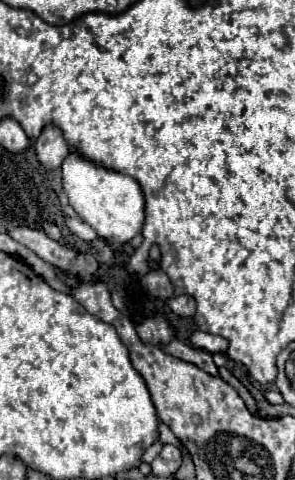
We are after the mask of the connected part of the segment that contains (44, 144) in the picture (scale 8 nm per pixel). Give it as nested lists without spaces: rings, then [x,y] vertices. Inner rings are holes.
[[[49,123],[43,127],[41,135],[35,139],[35,151],[37,151],[39,161],[47,169],[57,169],[63,163],[63,157],[69,153],[69,145],[61,129]]]

